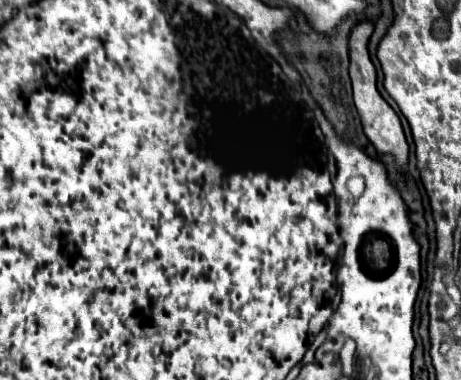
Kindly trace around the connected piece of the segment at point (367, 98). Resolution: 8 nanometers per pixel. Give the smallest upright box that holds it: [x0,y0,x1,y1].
[350,22,408,176]

